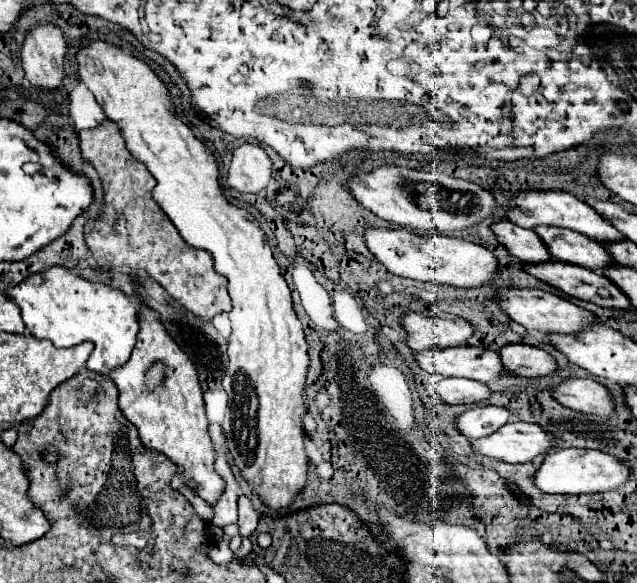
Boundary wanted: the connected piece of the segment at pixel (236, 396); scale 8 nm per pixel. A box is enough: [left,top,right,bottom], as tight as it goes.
[75,40,309,508]

